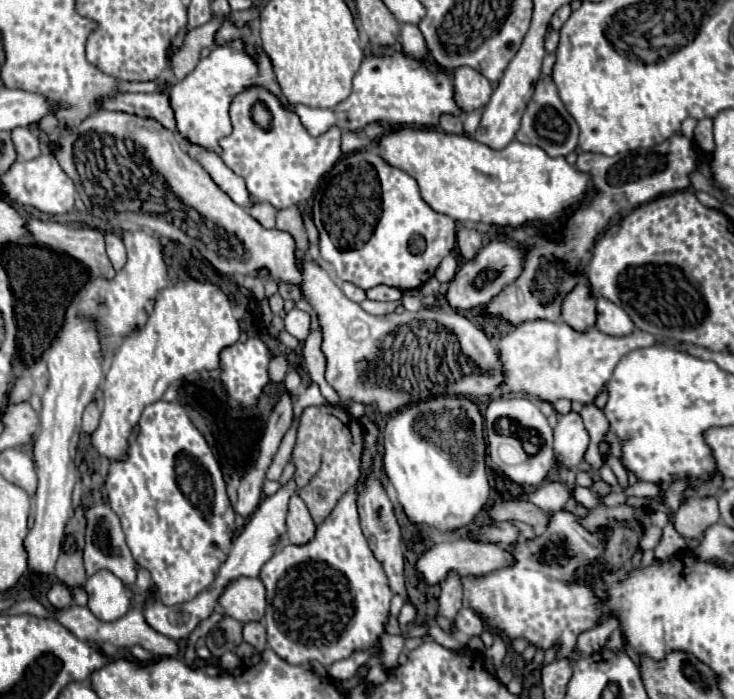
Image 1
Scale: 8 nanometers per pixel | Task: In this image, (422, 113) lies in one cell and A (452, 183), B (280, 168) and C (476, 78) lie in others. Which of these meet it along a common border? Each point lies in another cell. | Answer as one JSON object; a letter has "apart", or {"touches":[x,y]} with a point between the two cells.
{"A":{"touches":[413,126]},"B":{"touches":[306,127]},"C":{"touches":[453,95]}}

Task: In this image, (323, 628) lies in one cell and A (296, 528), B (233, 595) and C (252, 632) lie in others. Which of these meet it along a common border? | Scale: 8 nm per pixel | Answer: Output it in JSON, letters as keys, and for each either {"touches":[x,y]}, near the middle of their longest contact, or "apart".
{"A":{"touches":[305,542]},"B":{"touches":[265,597]},"C":{"touches":[265,633]}}

